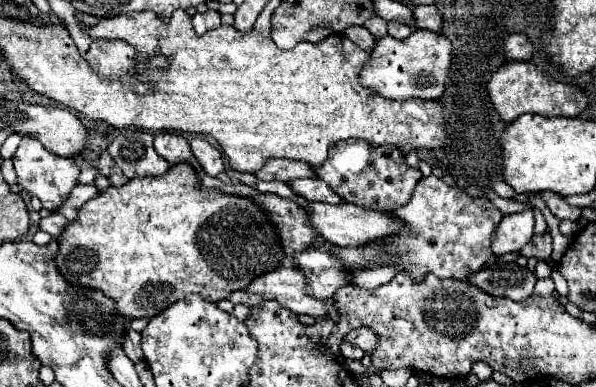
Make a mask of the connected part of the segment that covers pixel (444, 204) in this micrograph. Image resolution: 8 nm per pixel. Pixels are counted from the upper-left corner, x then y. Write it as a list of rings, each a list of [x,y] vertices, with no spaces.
[[[437,176],[421,178],[415,186],[413,198],[401,206],[401,210],[393,210],[393,214],[397,214],[397,218],[405,218],[405,222],[413,226],[405,238],[395,238],[393,242],[373,242],[373,246],[363,246],[361,250],[331,250],[331,254],[341,258],[343,266],[353,270],[353,286],[377,288],[389,282],[399,270],[409,272],[415,280],[421,280],[427,272],[433,272],[441,280],[465,280],[467,274],[477,272],[493,256],[491,238],[503,218],[503,214],[487,198],[469,198],[465,192],[447,186]]]

